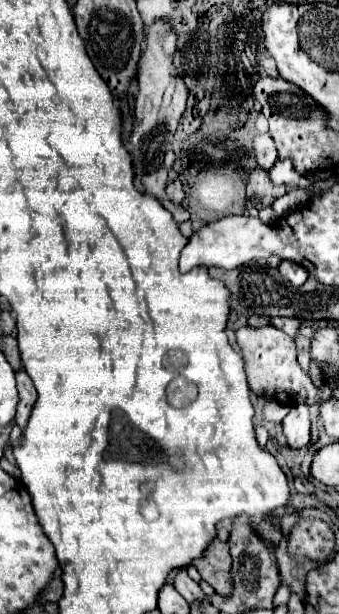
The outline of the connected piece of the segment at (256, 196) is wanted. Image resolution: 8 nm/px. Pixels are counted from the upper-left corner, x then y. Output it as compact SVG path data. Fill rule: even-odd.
M256 167L250 173L248 187L246 187L248 207L254 207L254 209L270 207L282 195L284 195L284 185L272 185L268 179L268 171Z

